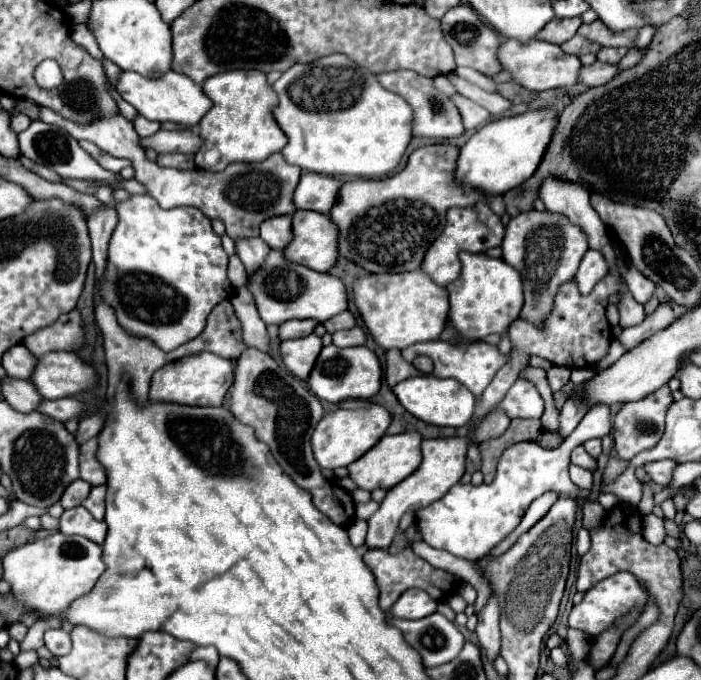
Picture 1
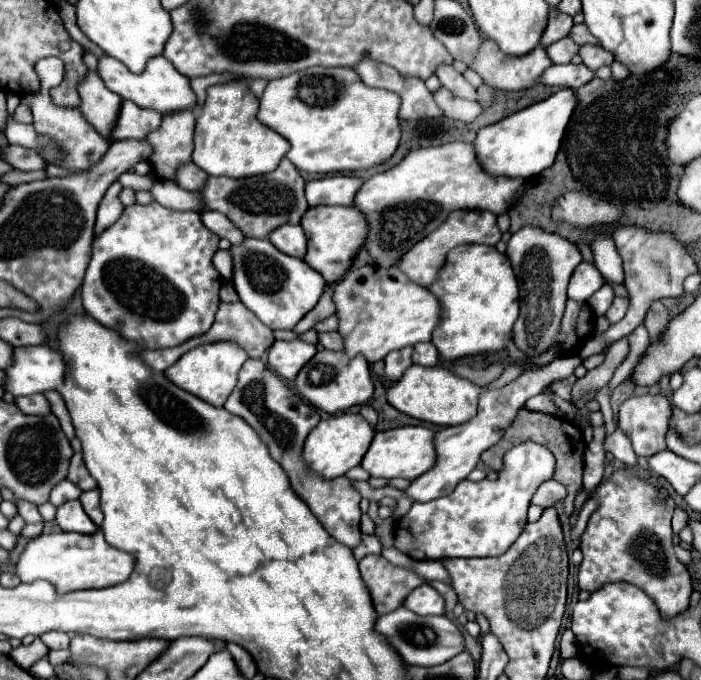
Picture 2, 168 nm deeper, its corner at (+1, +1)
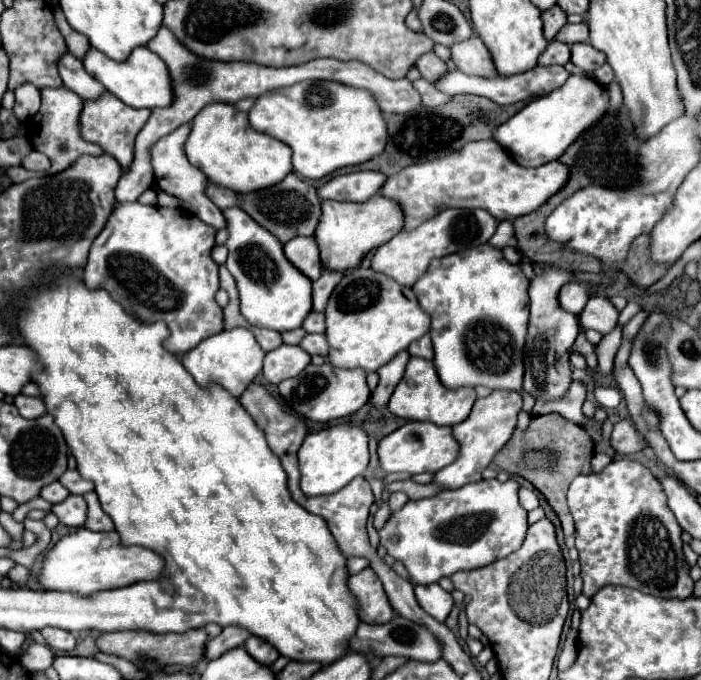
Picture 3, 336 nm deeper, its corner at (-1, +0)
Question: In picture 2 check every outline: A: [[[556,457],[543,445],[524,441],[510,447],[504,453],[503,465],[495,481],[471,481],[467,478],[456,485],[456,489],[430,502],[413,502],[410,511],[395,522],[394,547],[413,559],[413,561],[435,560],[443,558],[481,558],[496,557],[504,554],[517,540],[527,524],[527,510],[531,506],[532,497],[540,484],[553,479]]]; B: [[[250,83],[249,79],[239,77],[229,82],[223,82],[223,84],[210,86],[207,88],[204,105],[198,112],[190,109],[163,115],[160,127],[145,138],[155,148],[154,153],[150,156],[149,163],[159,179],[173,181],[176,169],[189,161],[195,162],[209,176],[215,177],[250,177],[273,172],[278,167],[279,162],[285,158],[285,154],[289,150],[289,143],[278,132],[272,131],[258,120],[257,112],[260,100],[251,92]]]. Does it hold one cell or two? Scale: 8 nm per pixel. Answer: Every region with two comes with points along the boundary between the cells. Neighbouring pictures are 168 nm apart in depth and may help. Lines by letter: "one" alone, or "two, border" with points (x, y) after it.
A: one
B: two, border (196, 112), (192, 136), (191, 160)

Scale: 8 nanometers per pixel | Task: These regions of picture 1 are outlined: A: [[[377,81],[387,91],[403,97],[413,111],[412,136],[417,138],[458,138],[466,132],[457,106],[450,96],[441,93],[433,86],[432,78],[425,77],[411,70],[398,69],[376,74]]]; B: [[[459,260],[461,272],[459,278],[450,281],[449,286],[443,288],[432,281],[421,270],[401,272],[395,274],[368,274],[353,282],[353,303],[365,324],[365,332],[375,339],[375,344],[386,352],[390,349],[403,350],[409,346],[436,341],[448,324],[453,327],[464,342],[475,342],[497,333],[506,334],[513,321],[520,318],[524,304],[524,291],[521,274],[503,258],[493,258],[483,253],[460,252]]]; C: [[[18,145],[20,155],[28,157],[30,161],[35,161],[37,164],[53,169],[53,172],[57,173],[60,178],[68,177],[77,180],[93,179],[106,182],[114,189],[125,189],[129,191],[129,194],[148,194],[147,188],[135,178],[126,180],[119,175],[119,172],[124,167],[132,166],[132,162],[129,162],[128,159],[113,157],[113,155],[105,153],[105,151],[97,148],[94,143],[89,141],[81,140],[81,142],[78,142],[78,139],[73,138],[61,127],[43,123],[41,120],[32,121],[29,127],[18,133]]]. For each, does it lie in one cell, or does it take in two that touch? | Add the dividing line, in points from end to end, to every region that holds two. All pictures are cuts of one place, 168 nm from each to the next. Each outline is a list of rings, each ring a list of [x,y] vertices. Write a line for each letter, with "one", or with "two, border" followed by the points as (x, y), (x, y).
A: one
B: two, border (446, 288), (445, 292), (449, 304), (446, 324)
C: two, border (80, 142), (79, 144), (106, 170), (111, 170), (118, 174)

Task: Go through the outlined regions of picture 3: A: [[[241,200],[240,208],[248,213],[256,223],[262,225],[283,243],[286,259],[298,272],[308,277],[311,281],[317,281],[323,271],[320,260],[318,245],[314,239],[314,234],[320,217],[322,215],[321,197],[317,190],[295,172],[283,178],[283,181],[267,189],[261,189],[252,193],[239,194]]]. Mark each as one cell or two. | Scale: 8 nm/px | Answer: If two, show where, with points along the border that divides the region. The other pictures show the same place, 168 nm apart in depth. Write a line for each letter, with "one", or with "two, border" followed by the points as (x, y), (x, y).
A: two, border (312, 236), (296, 236), (283, 244)

